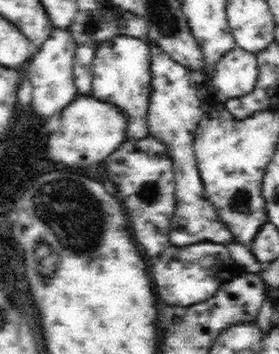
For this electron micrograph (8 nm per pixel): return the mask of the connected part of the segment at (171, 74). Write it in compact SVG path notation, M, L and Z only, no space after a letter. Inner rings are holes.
M149 42L148 50L153 77L147 115L148 130L151 136L167 148L168 156L173 162L176 183L177 209L173 215L173 227L168 230L169 239L173 245L179 245L179 247L192 246L199 242L218 243L219 245L234 242L228 228L219 221L216 207L205 197L195 161L196 129L207 113L206 105L198 89L207 83L207 77L201 72L192 71L177 63L157 44Z

